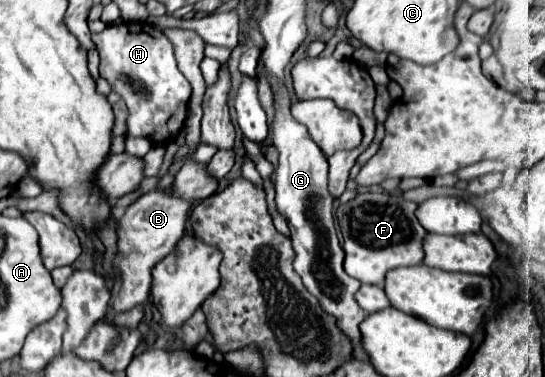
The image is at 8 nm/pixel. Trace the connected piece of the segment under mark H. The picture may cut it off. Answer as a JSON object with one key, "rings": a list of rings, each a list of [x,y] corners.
{"rings":[[[132,21],[110,25],[102,33],[92,35],[92,41],[100,53],[100,77],[108,81],[112,91],[118,93],[128,107],[126,135],[146,137],[154,145],[172,141],[184,127],[192,89],[176,65],[166,35],[150,23]]]}

